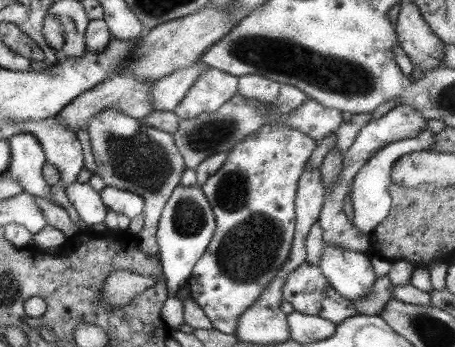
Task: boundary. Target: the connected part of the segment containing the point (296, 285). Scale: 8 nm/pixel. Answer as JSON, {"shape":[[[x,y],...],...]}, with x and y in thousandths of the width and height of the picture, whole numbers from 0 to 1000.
{"shape":[[[670,752],[624,801],[618,856],[620,865],[644,885],[646,899],[675,905],[677,911],[701,911],[736,937],[758,922],[758,916],[782,908],[774,870],[747,853],[723,821],[723,813],[705,793],[701,769],[675,761]]]}

